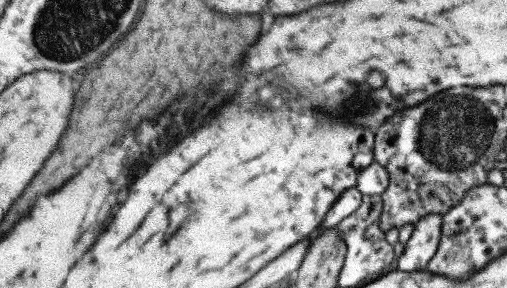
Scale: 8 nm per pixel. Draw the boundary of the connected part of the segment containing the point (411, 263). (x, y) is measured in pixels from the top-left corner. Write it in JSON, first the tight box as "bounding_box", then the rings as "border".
{"bounding_box":[396,214,440,271],"border":[[[426,214],[413,223],[410,237],[403,244],[402,253],[396,258],[396,270],[426,271],[428,261],[436,251],[440,232],[440,214]]]}

